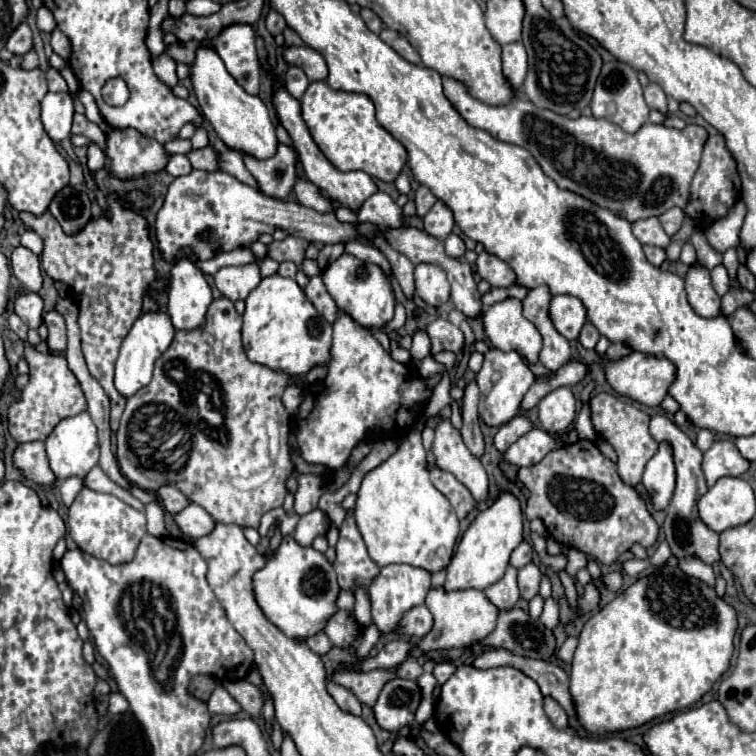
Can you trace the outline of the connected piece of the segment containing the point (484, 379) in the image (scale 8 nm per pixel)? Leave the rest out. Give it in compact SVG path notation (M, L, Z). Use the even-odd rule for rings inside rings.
M489 348L485 352L483 368L477 374L477 386L481 390L479 398L479 414L489 426L501 426L509 422L513 416L519 414L519 404L529 386L535 382L533 372L529 370L529 364L523 360L519 352L501 352L497 348Z

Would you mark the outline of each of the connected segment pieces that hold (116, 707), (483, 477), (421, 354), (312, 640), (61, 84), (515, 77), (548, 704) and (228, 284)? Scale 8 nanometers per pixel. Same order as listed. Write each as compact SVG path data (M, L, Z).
M111 692L109 694L109 706L107 706L109 715L115 716L115 714L121 714L127 708L129 708L129 702L127 702L127 698L121 692Z
M449 420L437 424L431 452L437 458L437 466L451 472L461 484L465 484L475 500L487 498L487 474L479 458L465 448L461 432Z
M415 330L415 334L413 334L413 346L411 346L411 360L413 362L417 362L417 360L423 360L425 356L429 356L429 348L431 348L431 344L429 344L429 336L427 336L427 332L425 330Z
M317 632L313 636L307 638L307 646L315 652L315 654L325 654L329 648L331 648L331 642L327 638L325 632Z
M49 66L49 70L45 72L45 76L47 76L47 84L49 84L49 90L51 90L51 92L67 92L67 90L69 90L69 88L67 88L67 82L65 82L65 78L61 76L59 70L55 70L55 68Z
M521 40L503 46L503 72L515 90L521 88L527 74L527 54Z
M545 698L545 714L547 718L551 720L551 724L559 730L565 730L567 728L567 722L569 722L569 716L565 714L565 710L557 704L557 700L553 698Z
M245 264L245 266L223 266L215 274L217 290L227 296L229 300L245 300L249 292L261 282L259 266Z

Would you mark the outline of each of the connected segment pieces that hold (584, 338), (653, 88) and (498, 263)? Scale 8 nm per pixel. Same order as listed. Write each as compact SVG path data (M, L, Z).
M585 322L583 330L581 330L581 336L579 336L579 342L583 344L583 348L595 348L595 344L599 342L599 332L597 328L591 324L591 322Z
M649 82L649 84L645 86L645 102L647 102L649 108L667 114L667 96L665 96L665 92L663 92L661 86Z
M487 252L479 254L477 272L481 278L485 278L491 286L497 286L497 288L509 288L517 284L517 276L513 274L513 268L501 258Z

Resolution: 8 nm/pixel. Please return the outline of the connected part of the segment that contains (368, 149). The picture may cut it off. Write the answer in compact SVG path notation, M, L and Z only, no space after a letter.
M311 82L303 94L301 116L319 150L343 172L363 170L371 178L393 182L407 162L403 144L379 126L375 120L375 106L365 94L333 90L327 82Z

